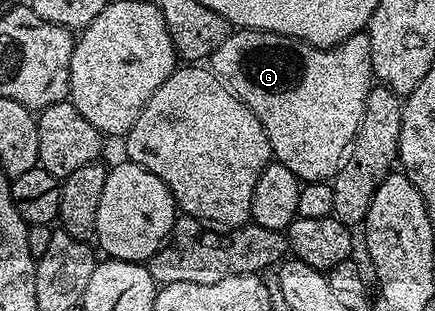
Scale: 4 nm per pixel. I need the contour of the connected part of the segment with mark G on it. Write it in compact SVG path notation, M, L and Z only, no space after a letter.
M236 29L229 32L226 43L222 43L222 47L218 47L218 51L212 53L210 68L212 74L239 101L246 103L246 107L250 107L250 111L254 111L254 115L262 123L262 127L266 131L266 139L270 139L270 147L275 160L280 161L286 167L290 167L290 171L294 171L294 175L304 183L309 181L331 182L335 178L337 171L344 166L344 158L347 157L348 150L352 148L352 140L356 138L356 132L366 107L368 93L374 88L374 74L372 71L372 60L370 59L370 39L367 32L355 33L342 43L331 45L328 49L319 49L316 45L307 45L305 41L296 41L293 37L284 37L280 33L267 33L261 29Z

